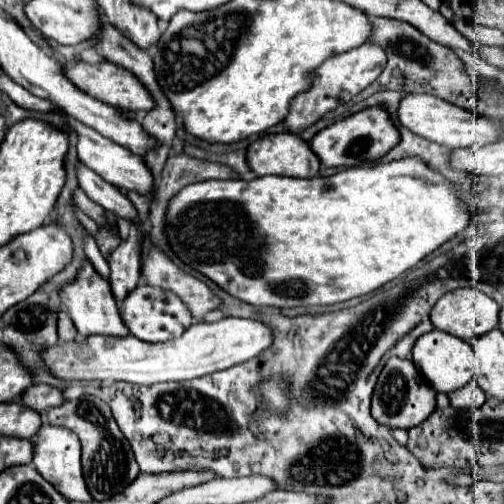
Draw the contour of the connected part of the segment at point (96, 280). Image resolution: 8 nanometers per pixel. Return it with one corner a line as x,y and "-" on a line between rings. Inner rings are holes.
85,261
77,279
61,289
61,301
63,301
69,317
73,319
81,337
89,337
89,335
125,337
125,335
129,335
129,329
125,329
125,323
121,321
121,315
117,309
117,303
111,295
109,281
101,279
89,261

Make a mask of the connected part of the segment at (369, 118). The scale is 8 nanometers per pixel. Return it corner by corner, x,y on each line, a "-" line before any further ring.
373,105
319,131
311,141
311,149
327,167
357,167
381,159
393,145
397,145
397,141
401,141
401,135
393,125
387,107

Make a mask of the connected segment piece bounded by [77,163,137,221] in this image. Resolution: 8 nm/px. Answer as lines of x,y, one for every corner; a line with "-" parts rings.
83,163
79,165
77,175
79,175
79,185
87,193
89,199
99,203
107,211
115,213
117,217
123,217
127,221
137,221
137,209
133,209
133,205
129,205
129,197
125,197
123,191
119,191
111,183
103,181
97,173
87,169

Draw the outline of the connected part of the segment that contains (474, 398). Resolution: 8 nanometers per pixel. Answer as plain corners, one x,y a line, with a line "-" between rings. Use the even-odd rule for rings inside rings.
471,381
469,385
453,391
449,395
449,401
451,401
451,407
455,409
465,409
465,407
471,407
471,409
477,409
485,403
487,395
481,391
481,387
477,385
477,381

